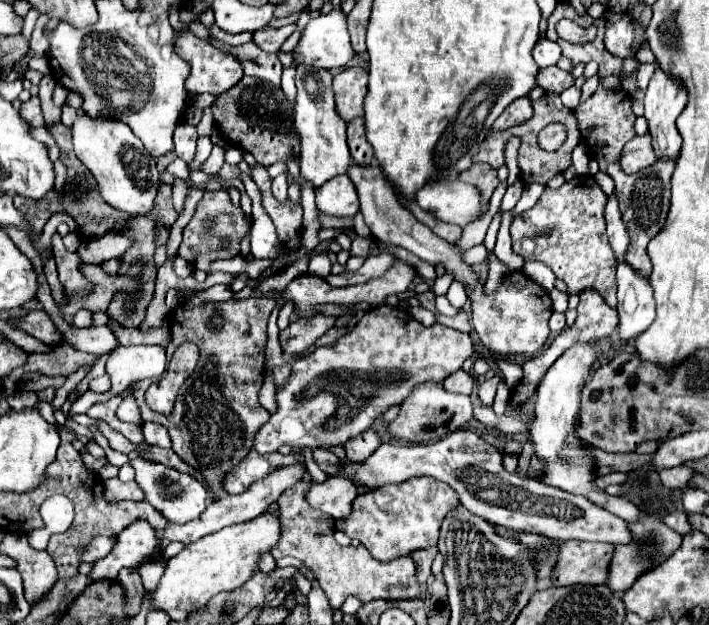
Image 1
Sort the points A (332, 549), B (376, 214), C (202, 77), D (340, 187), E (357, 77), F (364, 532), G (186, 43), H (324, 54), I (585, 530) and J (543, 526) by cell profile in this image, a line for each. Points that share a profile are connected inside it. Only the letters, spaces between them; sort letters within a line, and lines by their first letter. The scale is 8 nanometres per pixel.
A
B
C G
D
E
F
H
I J

